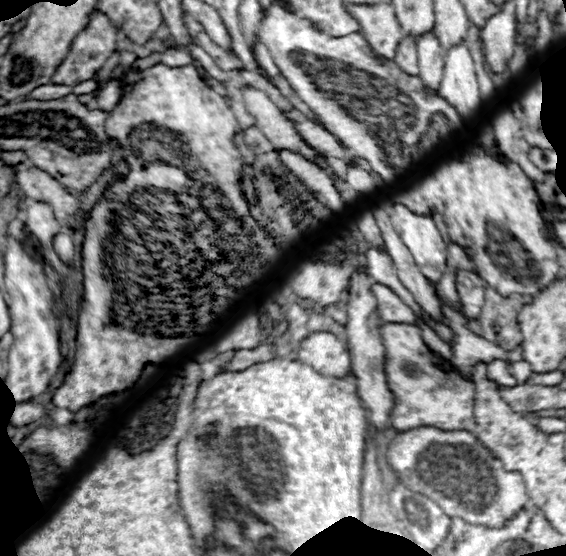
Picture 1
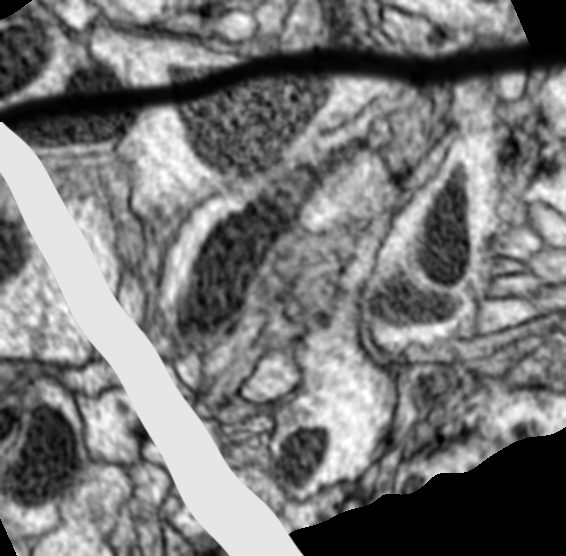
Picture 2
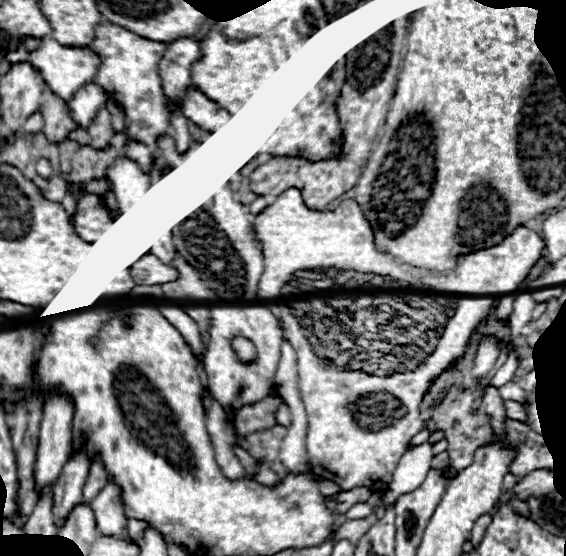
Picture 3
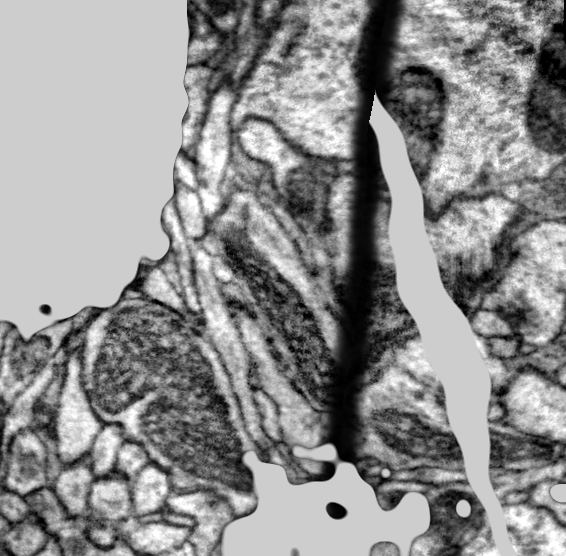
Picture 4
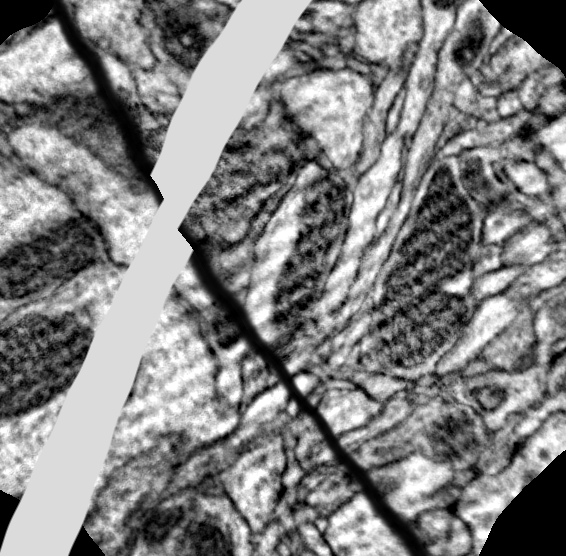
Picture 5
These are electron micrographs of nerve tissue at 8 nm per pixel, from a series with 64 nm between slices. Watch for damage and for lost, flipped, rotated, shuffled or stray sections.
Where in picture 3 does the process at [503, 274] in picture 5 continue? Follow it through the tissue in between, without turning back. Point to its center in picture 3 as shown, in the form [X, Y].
[70, 490]

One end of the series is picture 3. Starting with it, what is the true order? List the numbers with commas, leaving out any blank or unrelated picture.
3, 2, 1, 4, 5

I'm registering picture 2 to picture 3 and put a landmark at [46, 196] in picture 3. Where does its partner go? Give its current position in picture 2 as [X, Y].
[272, 430]

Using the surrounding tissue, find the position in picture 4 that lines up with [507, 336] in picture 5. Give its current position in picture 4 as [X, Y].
[49, 411]

